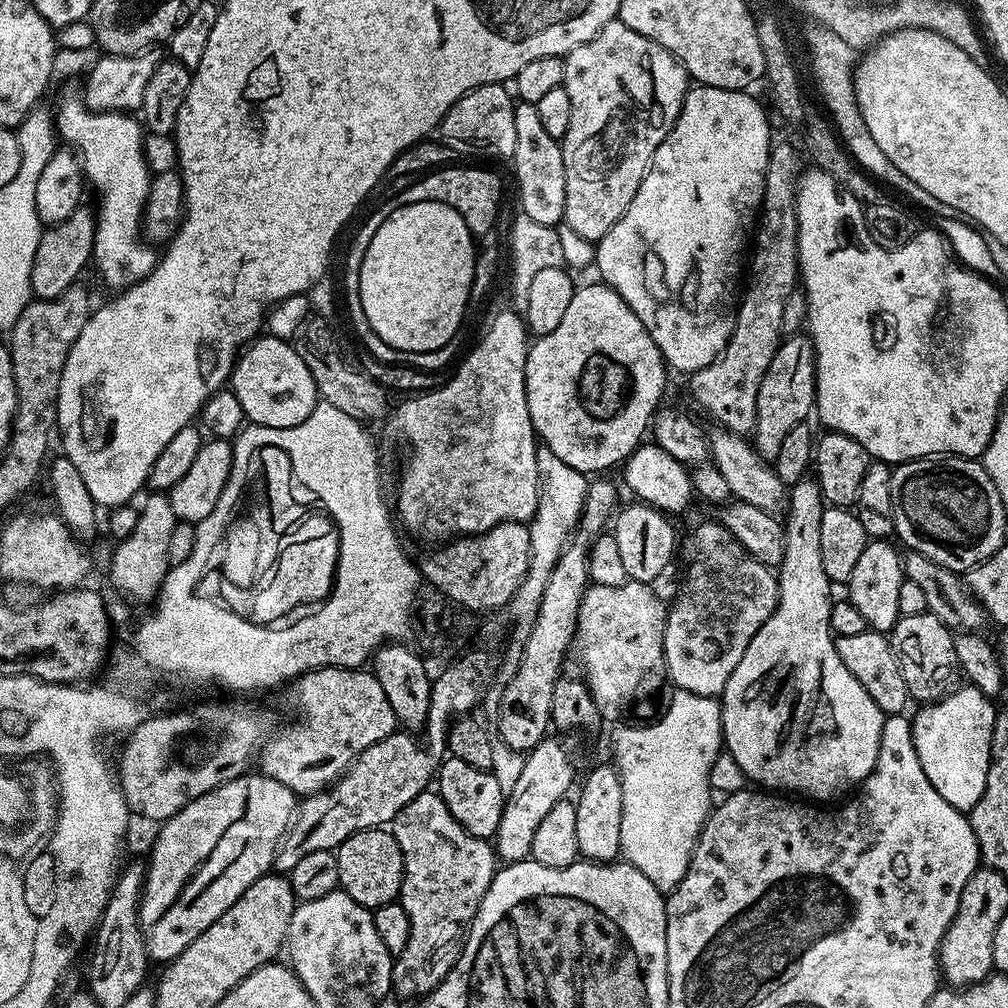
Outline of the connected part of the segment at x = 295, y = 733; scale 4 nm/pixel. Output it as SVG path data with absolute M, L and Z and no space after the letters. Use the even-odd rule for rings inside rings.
M314 668L310 672L302 672L295 677L292 688L292 700L296 703L296 721L289 728L277 731L268 737L264 747L258 753L258 768L263 775L274 778L274 782L282 782L297 797L313 796L315 792L323 792L331 788L345 772L374 742L382 742L389 734L397 731L396 715L390 706L390 698L382 691L382 685L371 670L355 668Z

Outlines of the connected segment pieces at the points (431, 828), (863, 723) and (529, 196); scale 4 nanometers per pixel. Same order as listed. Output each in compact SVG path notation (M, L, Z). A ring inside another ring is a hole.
M432 790L420 792L414 802L407 804L392 821L390 831L396 837L404 859L404 877L398 902L406 910L406 918L410 918L410 942L406 942L406 950L402 950L392 965L392 992L400 996L423 998L444 981L460 957L462 933L476 916L494 875L494 848L489 841L471 836L457 822L454 814L446 810L446 802L442 802L439 794Z
M803 479L791 485L790 491L786 496L786 513L788 512L788 520L786 516L786 519L783 521L784 557L778 569L780 602L776 605L776 609L771 618L761 626L758 630L758 634L754 634L750 646L746 646L746 650L742 654L738 666L734 666L734 670L726 682L724 691L719 697L722 744L727 752L734 758L734 762L742 768L745 777L747 777L751 783L753 780L753 782L756 783L753 785L759 786L761 789L775 790L780 794L795 794L797 797L807 798L812 802L832 802L828 800L834 799L835 796L841 795L840 797L843 797L849 790L855 789L857 786L864 783L865 778L872 773L872 762L878 750L878 746L880 745L880 719L882 716L879 706L873 702L870 698L870 694L866 694L866 690L862 690L862 682L858 682L858 678L854 678L854 674L850 674L850 670L846 670L846 662L842 662L842 658L838 658L836 641L832 627L830 626L830 614L832 613L834 603L834 595L832 596L834 585L832 581L826 578L826 570L822 566L822 545L818 531L818 526L822 520L825 507L826 501L824 497L820 495L819 484Z
M516 104L514 131L514 154L510 157L510 164L516 167L519 211L544 226L559 225L563 221L566 204L566 162L562 158L561 141L550 138L535 104Z

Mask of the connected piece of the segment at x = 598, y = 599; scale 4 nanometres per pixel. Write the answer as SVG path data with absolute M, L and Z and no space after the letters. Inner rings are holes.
M629 580L622 586L592 584L584 591L584 597L580 600L574 629L574 648L576 644L576 656L580 659L579 671L588 686L588 693L594 700L601 721L618 719L635 700L658 691L660 683L665 683L664 627L668 609L665 601L656 597L654 589L652 584L643 584L637 580Z

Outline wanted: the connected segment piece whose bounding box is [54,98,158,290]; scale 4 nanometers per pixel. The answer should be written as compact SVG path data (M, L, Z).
M76 98L76 100L61 102L60 109L55 109L54 123L59 139L80 153L80 159L84 162L84 179L90 185L91 191L93 188L97 198L100 199L100 208L95 209L96 233L92 251L94 268L96 264L105 286L116 288L112 290L123 290L131 284L137 284L155 270L158 259L157 249L142 235L144 207L153 173L149 172L148 163L144 157L146 132L141 121L127 112L91 112L85 106L83 99Z

